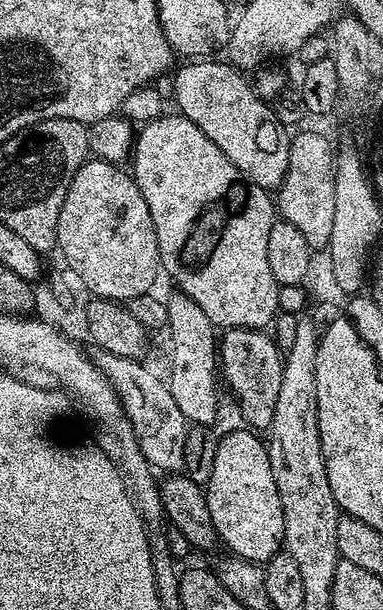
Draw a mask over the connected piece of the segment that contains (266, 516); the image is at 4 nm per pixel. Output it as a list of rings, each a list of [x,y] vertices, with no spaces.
[[[252,430],[245,431],[229,431],[226,435],[222,434],[217,440],[217,448],[215,449],[215,466],[211,469],[211,477],[208,483],[204,484],[205,496],[207,497],[207,509],[211,509],[211,521],[217,530],[217,538],[223,544],[226,543],[228,550],[234,555],[238,555],[240,559],[246,559],[252,563],[260,563],[262,565],[268,563],[271,556],[282,550],[284,539],[284,515],[283,506],[280,501],[279,491],[276,488],[275,473],[271,473],[271,461],[269,460],[269,449],[264,438],[261,439],[260,434],[254,433]]]

